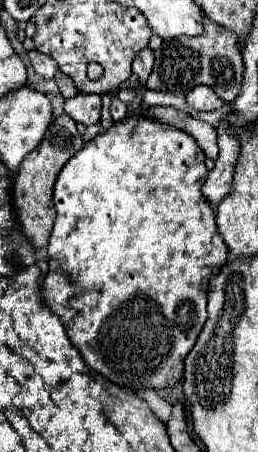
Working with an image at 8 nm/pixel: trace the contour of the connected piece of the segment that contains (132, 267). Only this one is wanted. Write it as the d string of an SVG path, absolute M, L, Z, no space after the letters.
M129 113L125 121L115 123L109 131L103 131L95 139L85 143L85 147L65 163L65 167L61 169L61 173L55 181L53 205L57 211L57 219L55 219L55 225L51 231L49 247L47 247L49 271L47 271L45 279L41 281L41 299L55 315L59 315L69 339L79 349L85 363L93 371L97 371L99 375L103 375L105 379L109 379L111 383L115 383L123 389L143 393L145 389L175 387L183 377L183 361L189 355L189 351L193 349L197 335L201 333L201 329L207 321L205 307L207 307L207 297L209 297L209 281L227 263L229 249L223 243L221 235L217 233L215 211L201 193L201 185L203 185L205 177L207 177L205 155L199 149L199 145L195 143L195 139L191 139L191 135L181 133L175 127L167 127L167 125L149 121L143 113Z

